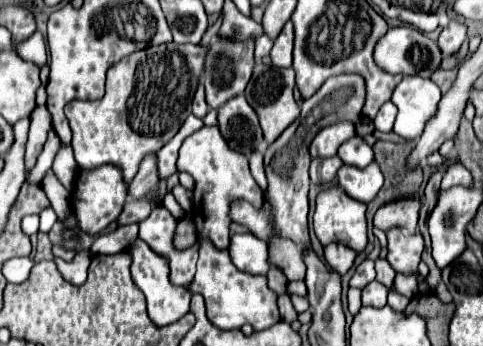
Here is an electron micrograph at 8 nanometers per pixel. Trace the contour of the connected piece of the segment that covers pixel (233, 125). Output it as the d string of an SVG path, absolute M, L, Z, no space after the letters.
M238 95L218 109L218 129L226 143L244 153L246 157L254 149L264 149L264 139L254 109L248 105L244 95Z

